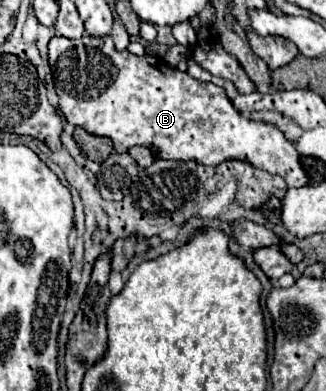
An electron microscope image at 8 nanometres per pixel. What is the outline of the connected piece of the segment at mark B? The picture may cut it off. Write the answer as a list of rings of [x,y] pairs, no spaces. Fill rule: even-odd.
[[[52,37],[48,57],[60,109],[68,123],[92,135],[110,137],[118,153],[146,145],[162,159],[196,159],[204,165],[242,159],[280,175],[288,187],[310,183],[294,143],[276,125],[242,117],[232,107],[224,89],[214,83],[202,83],[188,73],[170,69],[162,59],[152,55],[136,57],[128,49],[116,51],[112,37]],[[118,75],[120,85],[114,85]]]

